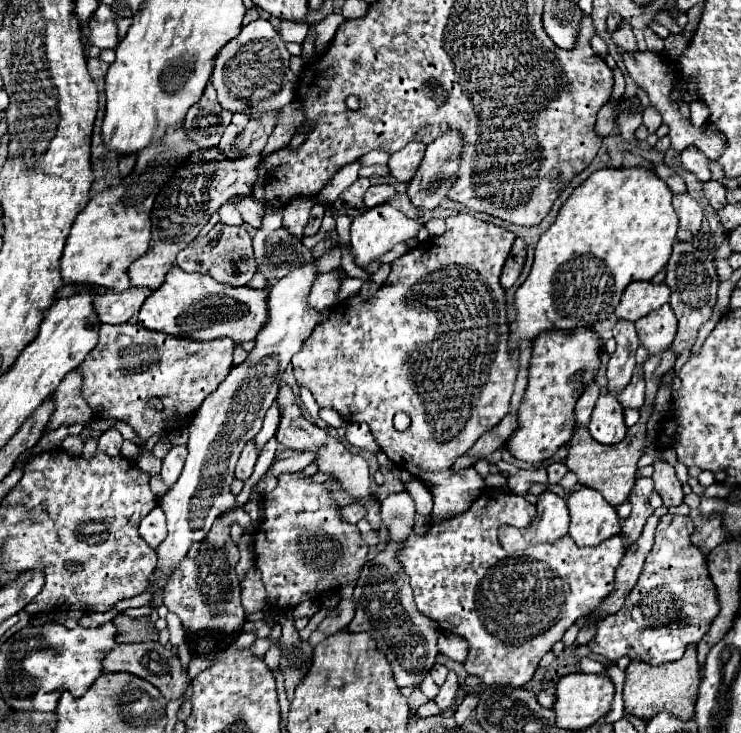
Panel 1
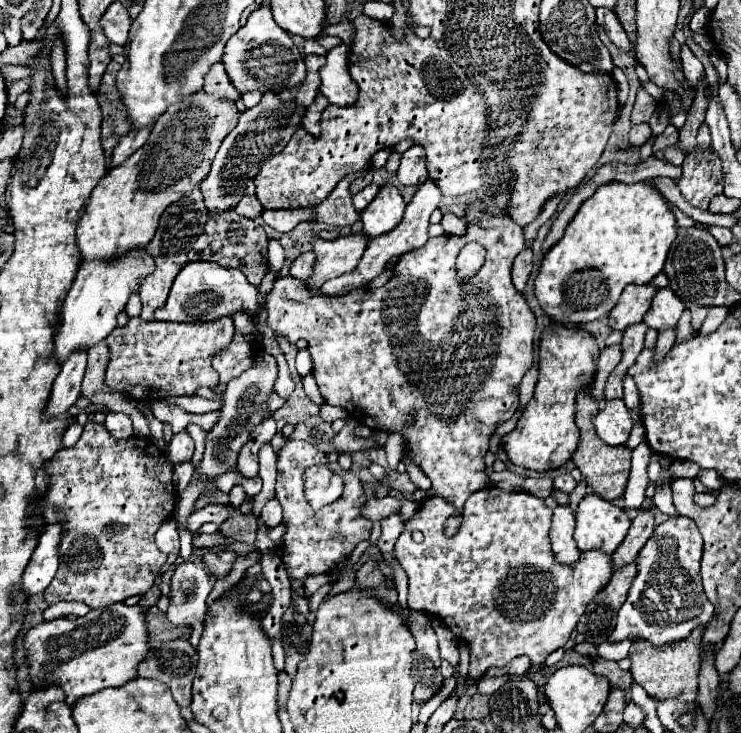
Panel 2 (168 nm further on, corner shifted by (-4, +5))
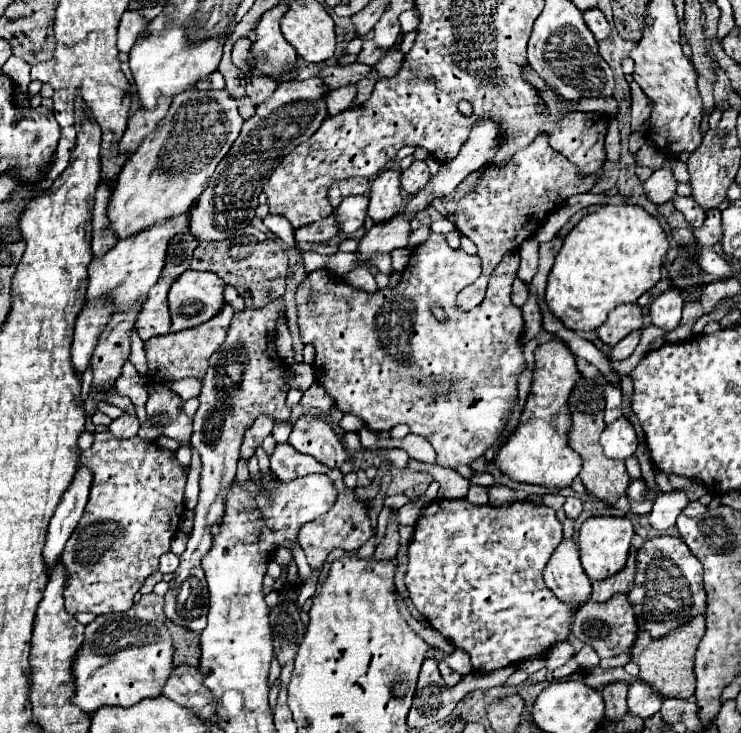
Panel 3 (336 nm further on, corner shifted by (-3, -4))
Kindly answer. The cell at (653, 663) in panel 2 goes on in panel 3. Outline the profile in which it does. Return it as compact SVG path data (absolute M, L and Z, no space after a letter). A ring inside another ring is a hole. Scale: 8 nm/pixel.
M694 617L684 625L684 629L676 629L676 633L668 633L668 637L652 639L648 633L638 633L638 639L632 649L632 661L640 667L640 679L648 681L662 697L680 697L688 699L694 695L696 677L694 677L694 653L698 649L700 639L704 637L704 617Z

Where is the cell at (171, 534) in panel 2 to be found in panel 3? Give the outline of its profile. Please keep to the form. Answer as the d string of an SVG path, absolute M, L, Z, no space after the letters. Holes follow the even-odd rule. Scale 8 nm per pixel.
M166 553L160 557L160 571L166 575L166 573L172 573L174 569L178 567L178 555L174 553Z

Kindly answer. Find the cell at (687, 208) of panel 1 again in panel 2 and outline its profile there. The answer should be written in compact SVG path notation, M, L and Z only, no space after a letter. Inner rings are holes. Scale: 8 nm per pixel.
M695 148L691 154L687 154L683 162L683 174L677 184L679 184L683 198L691 206L699 210L707 210L711 198L723 192L719 156L717 154L711 156Z

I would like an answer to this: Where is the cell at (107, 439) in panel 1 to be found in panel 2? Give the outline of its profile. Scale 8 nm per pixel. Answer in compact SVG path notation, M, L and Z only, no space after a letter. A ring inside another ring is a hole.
M109 412L107 418L105 418L105 428L109 430L109 434L117 440L121 438L129 438L131 436L131 418L127 414L115 414L115 412Z

